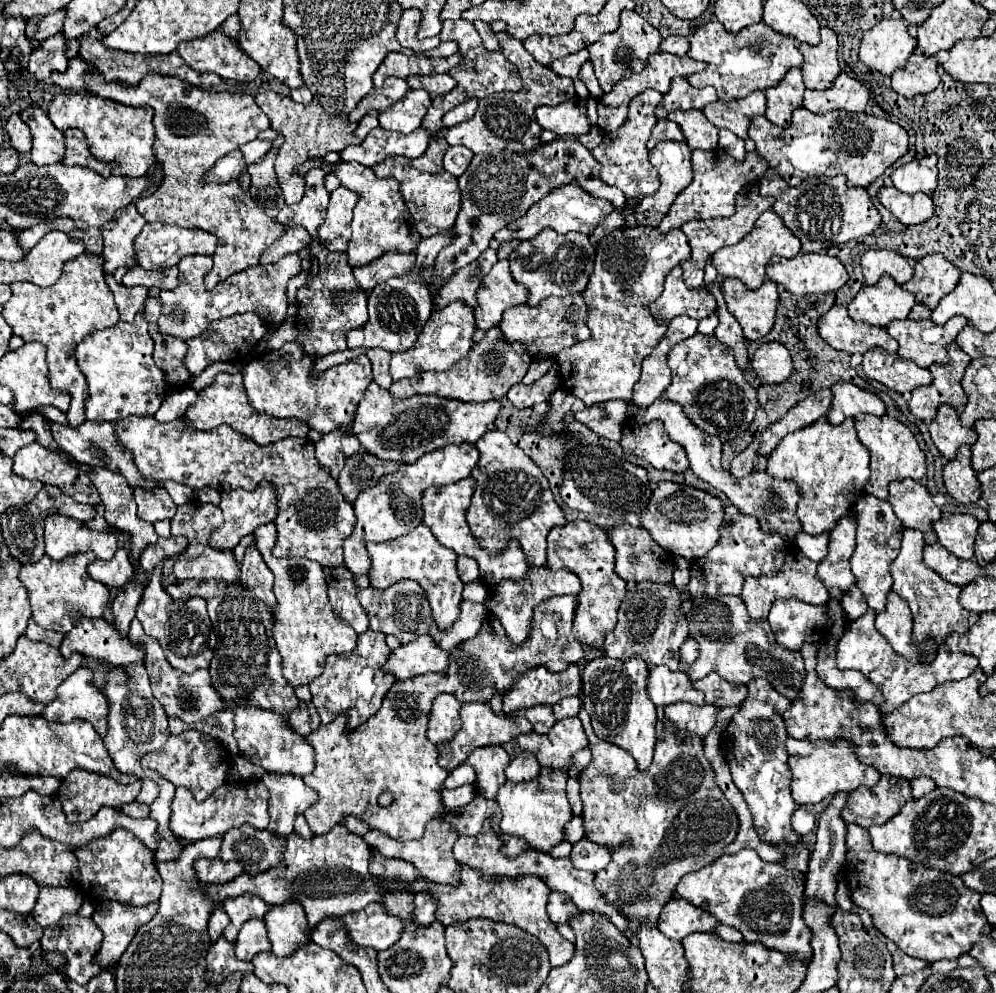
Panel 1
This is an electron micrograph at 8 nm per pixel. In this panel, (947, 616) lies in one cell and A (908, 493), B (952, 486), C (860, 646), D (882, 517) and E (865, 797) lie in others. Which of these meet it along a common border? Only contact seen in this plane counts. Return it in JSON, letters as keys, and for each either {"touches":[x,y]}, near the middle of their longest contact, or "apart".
{"A":{"touches":[919,531]},"B":"apart","C":{"touches":[947,635]},"D":{"touches":[893,559]},"E":"apart"}

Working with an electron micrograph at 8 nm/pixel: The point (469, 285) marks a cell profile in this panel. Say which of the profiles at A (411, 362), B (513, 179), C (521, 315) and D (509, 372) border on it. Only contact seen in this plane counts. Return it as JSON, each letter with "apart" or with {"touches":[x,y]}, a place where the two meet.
{"A":{"touches":[455,300]},"B":{"touches":[451,277]},"C":"apart","D":"apart"}

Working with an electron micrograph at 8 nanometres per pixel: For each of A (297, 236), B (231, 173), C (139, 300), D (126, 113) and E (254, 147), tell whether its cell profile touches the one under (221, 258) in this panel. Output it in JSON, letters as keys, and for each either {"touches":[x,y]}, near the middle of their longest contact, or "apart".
{"A":{"touches":[271,244]},"B":{"touches":[213,165]},"C":"apart","D":{"touches":[127,105]},"E":{"touches":[247,142]}}

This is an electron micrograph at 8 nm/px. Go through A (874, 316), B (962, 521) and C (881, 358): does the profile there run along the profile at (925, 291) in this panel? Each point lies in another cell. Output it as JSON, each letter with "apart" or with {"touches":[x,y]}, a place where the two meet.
{"A":{"touches":[908,291]},"B":"apart","C":"apart"}

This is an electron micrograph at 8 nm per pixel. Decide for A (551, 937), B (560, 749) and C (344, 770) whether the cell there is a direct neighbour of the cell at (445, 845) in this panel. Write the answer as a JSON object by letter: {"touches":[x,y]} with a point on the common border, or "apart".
{"A":{"touches":[443,882]},"B":"apart","C":{"touches":[386,833]}}

